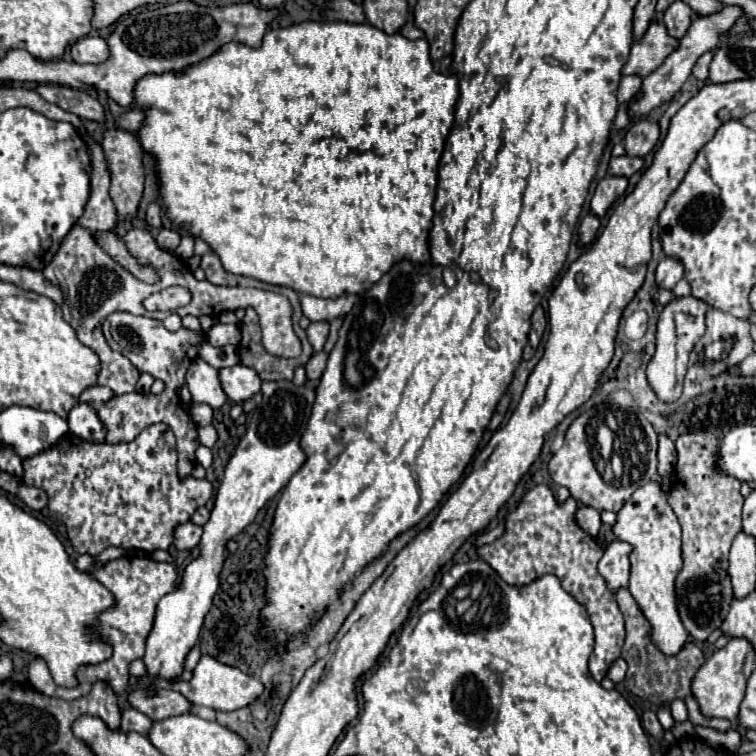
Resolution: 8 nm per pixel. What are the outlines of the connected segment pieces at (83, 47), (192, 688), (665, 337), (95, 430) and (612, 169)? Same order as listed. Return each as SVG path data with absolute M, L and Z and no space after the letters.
M85 36L71 48L71 56L77 64L101 64L109 60L109 46L103 38Z
M201 656L199 664L193 670L191 682L171 684L170 682L165 682L165 680L151 680L147 676L142 676L138 679L138 683L142 686L153 684L163 689L179 690L189 702L193 702L197 706L207 706L207 708L213 708L213 710L219 710L219 712L241 710L241 708L253 704L265 692L265 686L259 680L255 680L253 676L241 672L239 668L229 668L229 666L213 660L211 656Z
M687 296L687 298L675 298L669 306L665 306L665 310L659 316L659 324L657 324L657 350L655 356L651 358L649 366L647 366L647 380L651 384L651 388L655 390L657 398L663 402L673 402L681 396L681 388L683 388L683 378L687 372L687 364L689 364L689 354L695 348L695 342L703 336L705 332L705 314L707 314L707 304Z
M77 404L77 408L73 408L69 412L69 430L89 442L103 442L105 440L105 428L95 412L95 408L87 406L87 404Z
M635 156L611 158L611 162L609 162L609 174L631 178L633 174L637 174L643 168L643 164L645 164L643 158L635 158Z

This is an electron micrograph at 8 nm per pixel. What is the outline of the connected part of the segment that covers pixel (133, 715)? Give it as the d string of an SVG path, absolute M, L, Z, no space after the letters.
M135 708L131 710L125 710L121 714L121 730L123 732L139 732L143 736L149 736L149 730L153 726L153 720L147 718L145 714L137 712Z

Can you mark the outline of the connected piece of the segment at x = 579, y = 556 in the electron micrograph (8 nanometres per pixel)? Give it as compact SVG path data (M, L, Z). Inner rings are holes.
M539 484L531 488L519 502L517 510L513 510L505 518L503 536L491 544L481 546L477 554L511 586L525 586L535 580L535 576L543 576L547 572L555 574L561 580L563 588L587 608L587 614L595 628L595 650L589 658L589 672L597 682L601 682L609 666L621 656L625 624L623 614L619 612L615 602L615 592L607 586L605 578L597 570L597 564L603 556L603 546L579 528L575 512L577 502L573 498L569 498L565 504L559 504L553 492L547 486Z

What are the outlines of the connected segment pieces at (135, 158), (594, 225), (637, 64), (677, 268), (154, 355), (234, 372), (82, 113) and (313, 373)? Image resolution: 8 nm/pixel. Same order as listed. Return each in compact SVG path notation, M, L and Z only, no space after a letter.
M107 130L105 140L101 142L105 156L111 168L111 198L119 212L119 222L133 218L141 194L143 194L143 164L141 164L141 144L135 140L133 134L123 130Z
M587 214L587 216L581 220L581 224L579 224L579 230L577 230L581 244L585 244L585 246L587 246L587 244L591 244L591 242L593 242L593 238L597 236L597 230L599 230L599 226L601 226L599 218L597 218L595 214Z
M653 22L645 32L643 40L631 46L631 56L623 66L623 74L637 74L645 78L653 70L657 70L663 64L663 60L677 48L679 40L671 38L663 24Z
M665 256L657 266L657 286L671 290L685 276L685 266L673 256Z
M113 312L107 318L107 322L109 322L111 348L121 352L123 356L127 356L141 374L147 372L153 378L161 378L169 386L167 364L169 364L169 354L173 350L173 332L165 330L163 322L159 322L159 320L143 318L143 316L135 316L135 314L127 314L127 312Z
M231 366L231 368L223 368L219 370L219 378L221 378L221 386L225 390L225 394L241 404L249 398L253 398L257 392L261 392L261 378L257 376L257 372L253 372L253 368L247 366Z
M43 84L35 88L47 102L53 102L61 106L67 112L77 114L83 120L95 120L95 122L105 122L105 110L103 106L91 98L83 90L75 90L69 86L57 86L57 84Z
M315 352L305 366L307 368L307 378L311 382L317 382L325 372L325 364L327 364L327 354L325 352Z

